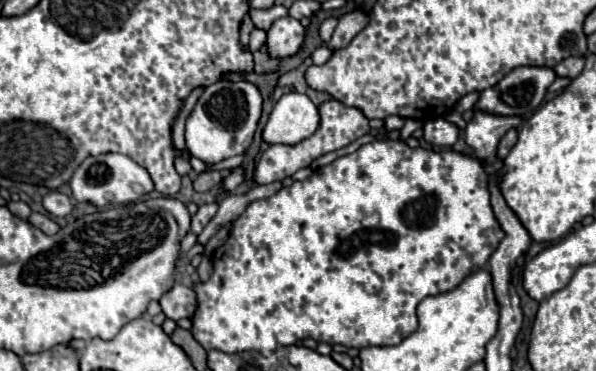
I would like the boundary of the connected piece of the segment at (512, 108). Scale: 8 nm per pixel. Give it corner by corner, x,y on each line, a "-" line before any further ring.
519,66
517,70
511,70
505,78
501,78
501,82
497,82
497,86
491,86
487,90
481,92
479,102
473,108
491,112
491,114
499,114
499,116
521,116
527,118
529,114
533,114
541,100
547,94
547,88
553,84
553,80
557,78
553,68
547,66

